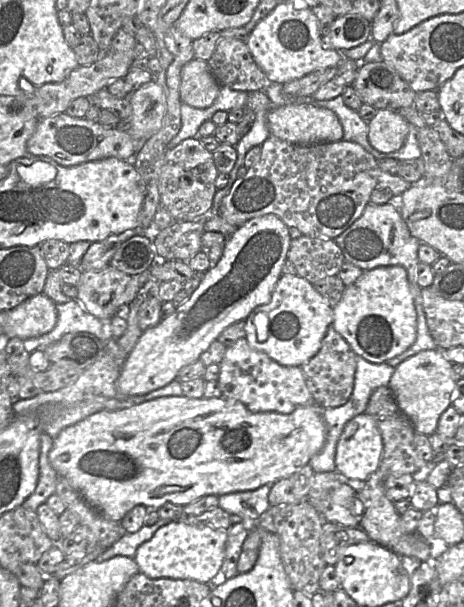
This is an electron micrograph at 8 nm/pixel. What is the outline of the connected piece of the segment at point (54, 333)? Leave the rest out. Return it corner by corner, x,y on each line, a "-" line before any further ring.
78,300
56,305
57,323
52,331
36,338
24,341
24,349
28,353
44,350
48,345
60,340
65,334
88,332
100,339
103,344
110,337
107,333
107,324
90,314

